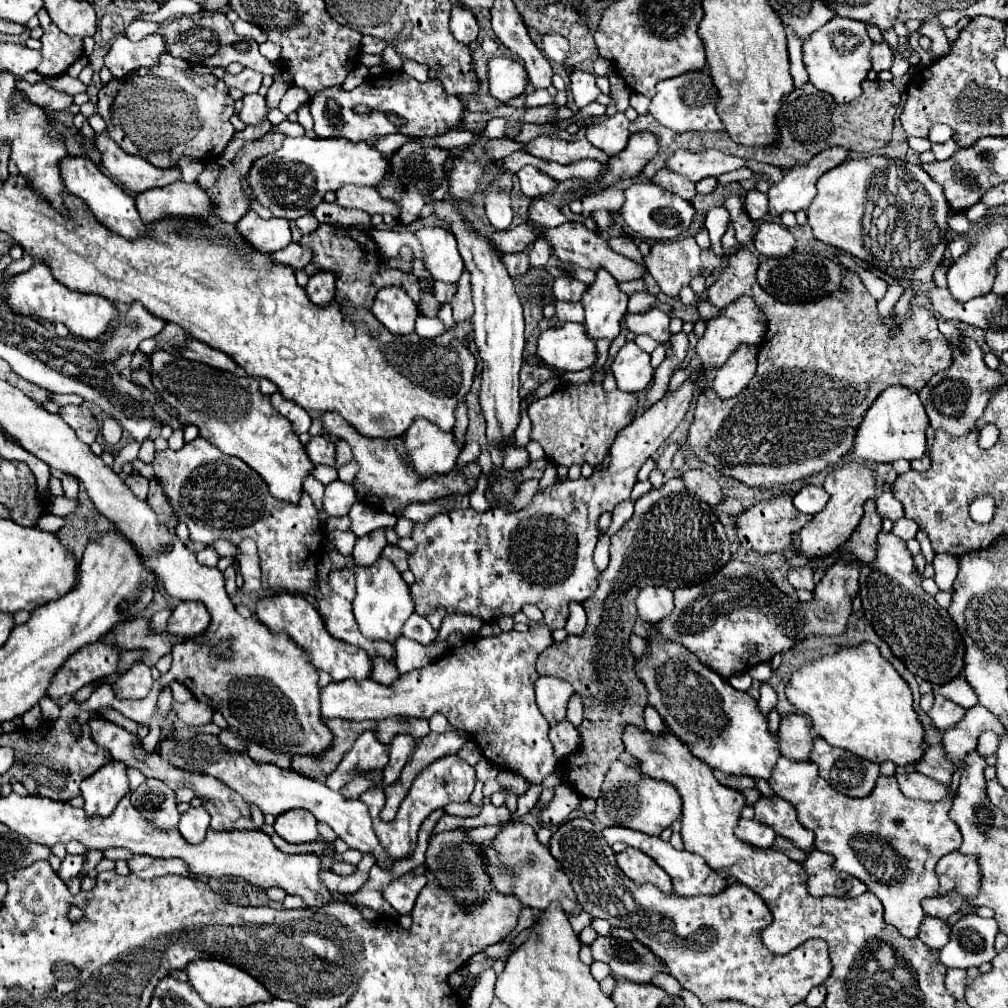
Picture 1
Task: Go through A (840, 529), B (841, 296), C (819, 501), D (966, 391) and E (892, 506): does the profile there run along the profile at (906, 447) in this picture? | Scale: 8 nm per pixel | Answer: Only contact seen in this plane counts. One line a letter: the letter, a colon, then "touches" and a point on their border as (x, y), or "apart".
A: touches (863, 462)
B: touches (871, 405)
C: apart
D: touches (923, 408)
E: apart

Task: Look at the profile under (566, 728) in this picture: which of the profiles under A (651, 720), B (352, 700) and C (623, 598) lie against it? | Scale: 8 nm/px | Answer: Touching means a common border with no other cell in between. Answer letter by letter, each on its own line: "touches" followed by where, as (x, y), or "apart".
A: apart
B: touches (552, 744)
C: touches (578, 746)

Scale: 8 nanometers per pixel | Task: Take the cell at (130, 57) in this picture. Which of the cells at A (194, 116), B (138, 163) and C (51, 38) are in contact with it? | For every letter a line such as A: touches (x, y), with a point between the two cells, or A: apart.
A: touches (136, 70)
B: apart
C: apart

